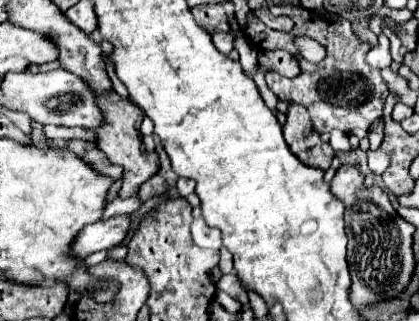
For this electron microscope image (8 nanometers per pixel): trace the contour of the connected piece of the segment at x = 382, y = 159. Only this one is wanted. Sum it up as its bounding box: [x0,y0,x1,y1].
[368,150,390,174]

